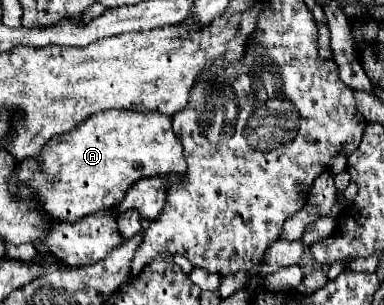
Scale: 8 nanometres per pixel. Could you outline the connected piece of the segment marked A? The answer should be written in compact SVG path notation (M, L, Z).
M112 110L86 118L78 128L52 138L46 148L40 152L40 160L28 158L20 162L16 170L18 180L22 182L20 194L24 198L34 198L42 204L42 210L58 220L82 220L100 210L116 208L130 186L148 176L164 176L164 174L180 174L184 176L188 170L184 146L176 132L172 130L172 118L162 112L132 112L132 110Z

